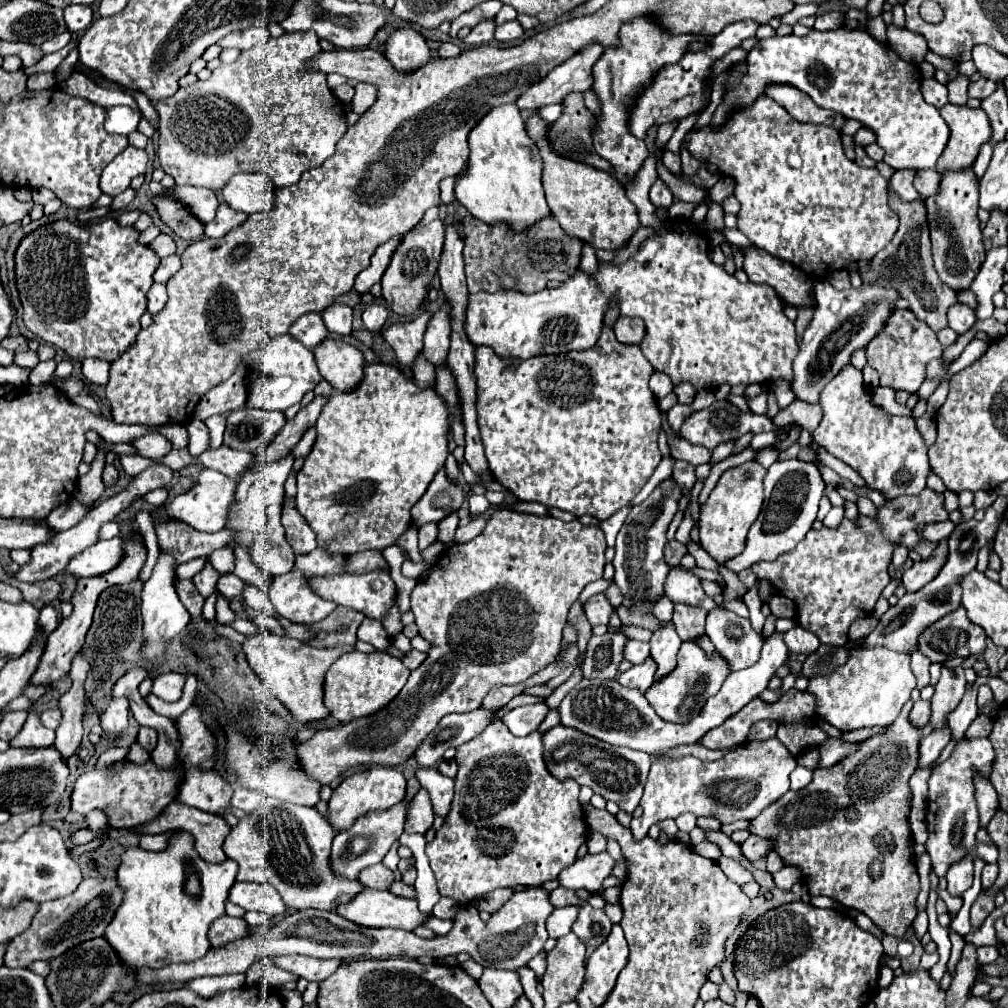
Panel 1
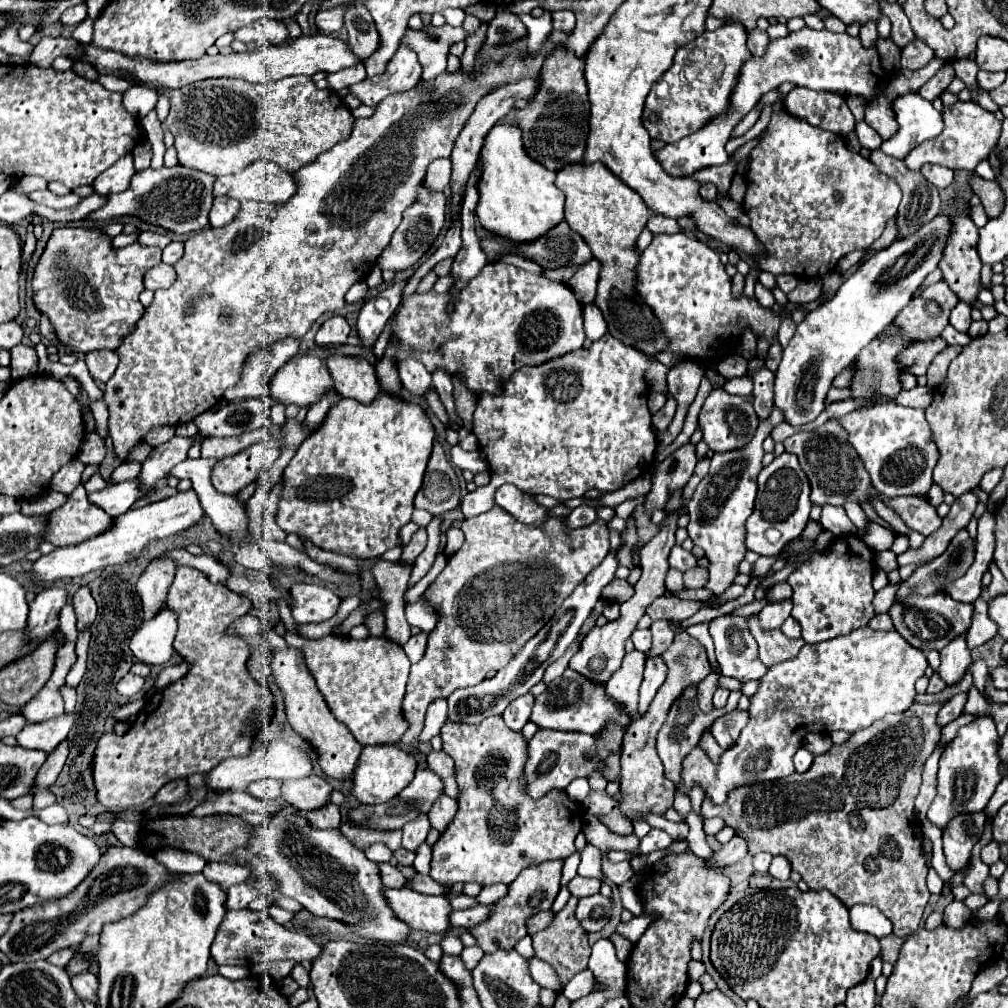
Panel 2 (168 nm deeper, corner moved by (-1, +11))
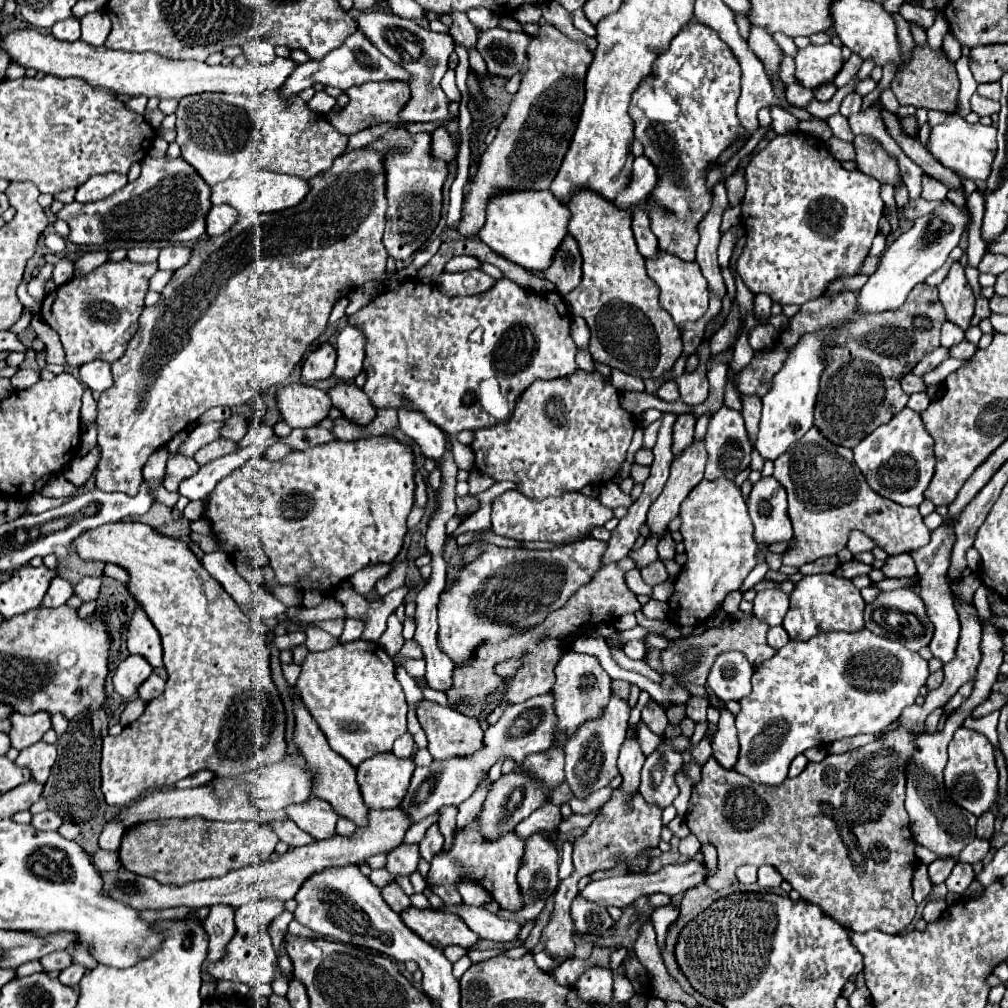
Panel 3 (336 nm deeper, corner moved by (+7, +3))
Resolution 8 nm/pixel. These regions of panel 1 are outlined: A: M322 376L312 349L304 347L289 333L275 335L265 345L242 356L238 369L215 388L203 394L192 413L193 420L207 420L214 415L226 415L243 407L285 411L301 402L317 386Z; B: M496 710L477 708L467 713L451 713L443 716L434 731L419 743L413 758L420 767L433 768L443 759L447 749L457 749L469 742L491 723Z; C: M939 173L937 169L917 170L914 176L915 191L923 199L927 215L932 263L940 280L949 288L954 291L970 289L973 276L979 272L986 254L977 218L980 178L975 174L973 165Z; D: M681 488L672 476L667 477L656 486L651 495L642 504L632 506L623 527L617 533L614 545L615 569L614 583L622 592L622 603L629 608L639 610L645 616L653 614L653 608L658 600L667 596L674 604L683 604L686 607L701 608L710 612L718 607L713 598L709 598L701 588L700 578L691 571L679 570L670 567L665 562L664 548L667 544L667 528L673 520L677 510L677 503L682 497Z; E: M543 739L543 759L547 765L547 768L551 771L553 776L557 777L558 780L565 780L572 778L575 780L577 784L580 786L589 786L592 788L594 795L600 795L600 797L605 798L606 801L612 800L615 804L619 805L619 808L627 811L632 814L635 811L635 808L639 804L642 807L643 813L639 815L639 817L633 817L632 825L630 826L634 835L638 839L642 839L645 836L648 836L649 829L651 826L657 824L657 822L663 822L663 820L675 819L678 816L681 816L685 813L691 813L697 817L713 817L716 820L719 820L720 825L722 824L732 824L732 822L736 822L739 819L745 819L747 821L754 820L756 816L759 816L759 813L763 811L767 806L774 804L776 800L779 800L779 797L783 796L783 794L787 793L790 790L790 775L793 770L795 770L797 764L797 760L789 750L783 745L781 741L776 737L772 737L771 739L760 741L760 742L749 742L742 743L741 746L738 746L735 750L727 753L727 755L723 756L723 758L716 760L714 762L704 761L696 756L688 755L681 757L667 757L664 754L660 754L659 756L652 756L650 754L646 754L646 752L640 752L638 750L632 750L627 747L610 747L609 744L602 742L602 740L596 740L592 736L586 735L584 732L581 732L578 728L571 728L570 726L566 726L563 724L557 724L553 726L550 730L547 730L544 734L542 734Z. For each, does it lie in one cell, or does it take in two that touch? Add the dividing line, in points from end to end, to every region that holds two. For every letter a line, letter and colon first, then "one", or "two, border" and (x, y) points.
A: two, border (238, 369), (243, 368), (245, 370), (243, 378), (246, 391), (246, 406)
B: one
C: two, border (940, 174), (937, 190), (923, 199)
D: two, border (671, 568), (666, 575), (666, 595)
E: two, border (653, 756), (646, 780), (639, 803)

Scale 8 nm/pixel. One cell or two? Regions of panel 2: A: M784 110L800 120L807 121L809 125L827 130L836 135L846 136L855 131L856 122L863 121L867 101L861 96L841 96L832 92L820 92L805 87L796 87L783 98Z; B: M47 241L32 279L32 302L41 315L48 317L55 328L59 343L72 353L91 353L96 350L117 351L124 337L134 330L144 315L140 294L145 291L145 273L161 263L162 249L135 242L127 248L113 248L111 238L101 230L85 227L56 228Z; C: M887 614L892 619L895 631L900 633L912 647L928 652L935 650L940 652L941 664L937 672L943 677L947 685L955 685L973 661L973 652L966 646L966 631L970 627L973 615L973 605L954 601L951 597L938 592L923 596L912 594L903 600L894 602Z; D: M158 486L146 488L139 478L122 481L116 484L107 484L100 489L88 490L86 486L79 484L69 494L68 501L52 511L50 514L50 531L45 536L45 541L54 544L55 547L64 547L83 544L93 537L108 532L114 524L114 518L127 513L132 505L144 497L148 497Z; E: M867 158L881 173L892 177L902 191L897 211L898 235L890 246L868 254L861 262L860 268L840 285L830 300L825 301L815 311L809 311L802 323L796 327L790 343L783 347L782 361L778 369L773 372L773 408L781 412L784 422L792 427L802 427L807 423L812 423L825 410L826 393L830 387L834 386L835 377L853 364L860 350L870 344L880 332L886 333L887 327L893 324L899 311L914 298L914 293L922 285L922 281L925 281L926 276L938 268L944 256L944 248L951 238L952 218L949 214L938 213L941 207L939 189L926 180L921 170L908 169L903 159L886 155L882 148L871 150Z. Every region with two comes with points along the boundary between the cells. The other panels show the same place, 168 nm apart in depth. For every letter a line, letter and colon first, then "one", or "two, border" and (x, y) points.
A: two, border (845, 96), (845, 103), (856, 121)
B: one
C: two, border (965, 632), (953, 637), (939, 651)
D: two, border (88, 490), (86, 492), (87, 499), (113, 518)
E: two, border (939, 214), (924, 222), (913, 232), (897, 238)

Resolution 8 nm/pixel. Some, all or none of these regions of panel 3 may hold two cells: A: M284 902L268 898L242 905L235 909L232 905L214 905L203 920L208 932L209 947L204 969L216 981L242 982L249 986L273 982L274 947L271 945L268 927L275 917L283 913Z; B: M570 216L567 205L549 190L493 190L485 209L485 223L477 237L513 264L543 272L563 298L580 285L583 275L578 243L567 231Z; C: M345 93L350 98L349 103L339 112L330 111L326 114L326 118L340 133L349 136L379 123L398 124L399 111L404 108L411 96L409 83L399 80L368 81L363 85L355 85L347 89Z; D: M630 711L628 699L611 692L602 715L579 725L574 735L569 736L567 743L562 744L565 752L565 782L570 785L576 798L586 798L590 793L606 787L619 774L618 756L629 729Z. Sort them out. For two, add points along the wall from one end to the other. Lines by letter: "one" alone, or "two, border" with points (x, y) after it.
A: two, border (235, 909), (233, 918), (234, 931), (225, 946), (224, 955), (215, 961), (207, 962)
B: two, border (567, 233), (554, 251), (550, 263), (542, 271)
C: one
D: one

